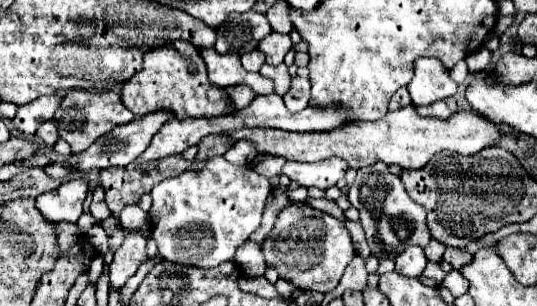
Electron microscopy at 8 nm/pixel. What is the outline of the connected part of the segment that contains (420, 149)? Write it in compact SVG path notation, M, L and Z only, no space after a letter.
M405 106L397 112L387 112L383 120L375 122L357 122L351 126L345 126L343 130L333 132L285 132L275 128L249 128L249 130L231 130L225 132L233 142L247 140L253 144L253 148L259 154L271 154L281 156L285 160L299 160L299 162L317 162L331 156L343 158L349 168L365 168L375 162L385 164L397 164L407 170L419 170L423 168L435 154L449 150L463 156L473 156L479 150L493 146L499 142L499 130L497 126L487 120L485 116L469 114L469 112L457 112L449 120L437 120L437 118L421 118L415 112L415 106Z

